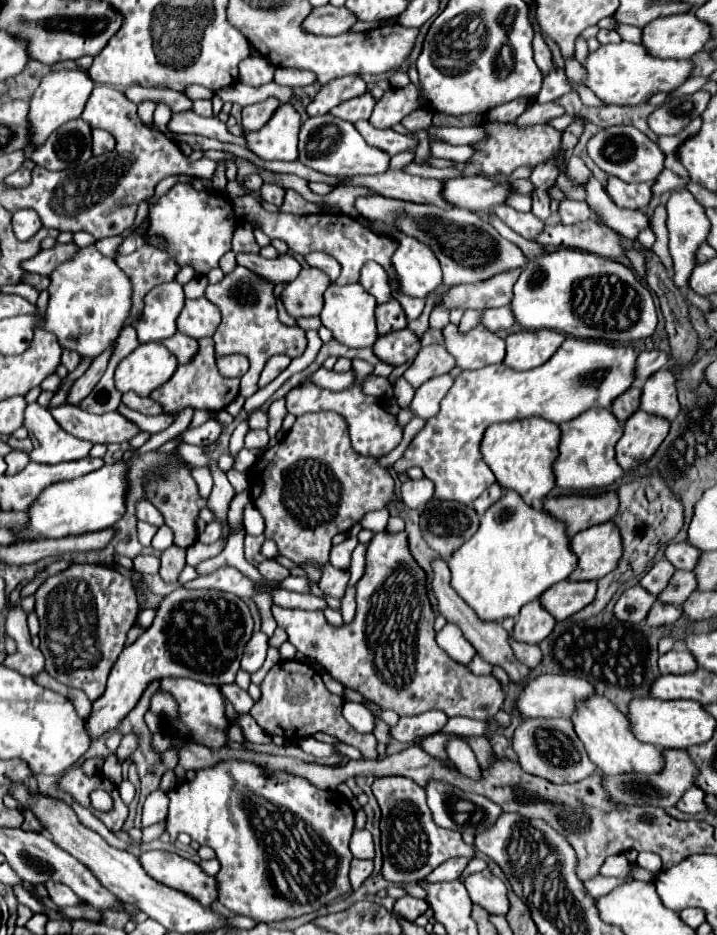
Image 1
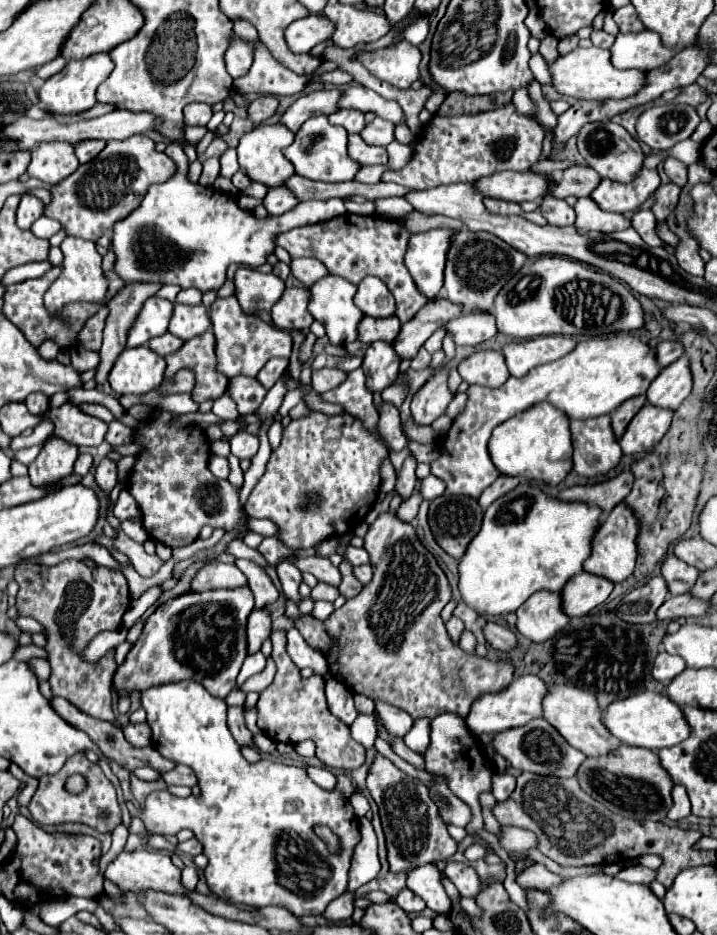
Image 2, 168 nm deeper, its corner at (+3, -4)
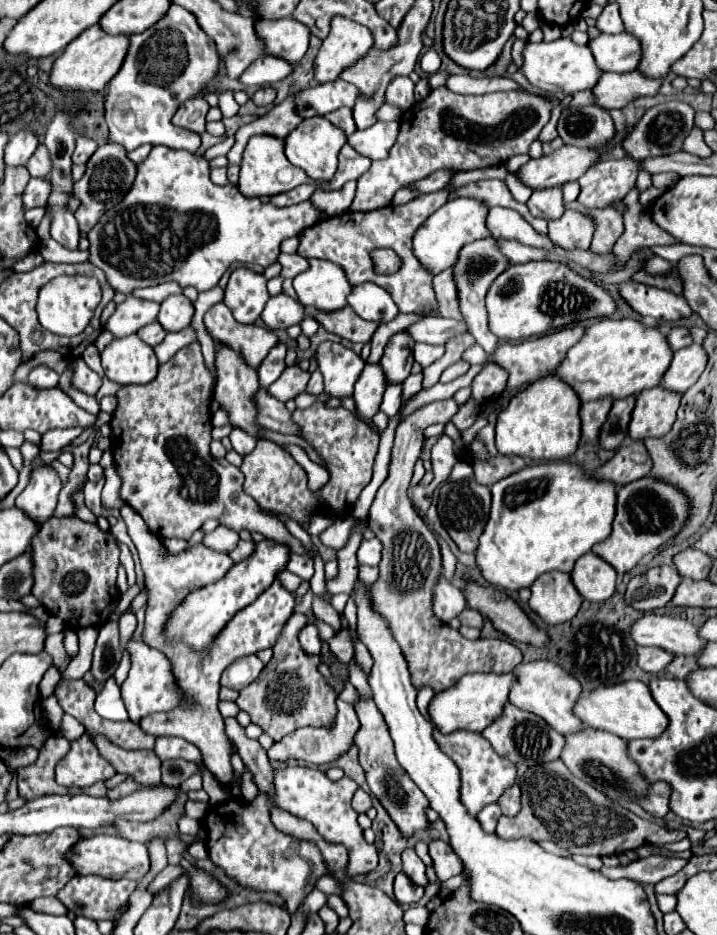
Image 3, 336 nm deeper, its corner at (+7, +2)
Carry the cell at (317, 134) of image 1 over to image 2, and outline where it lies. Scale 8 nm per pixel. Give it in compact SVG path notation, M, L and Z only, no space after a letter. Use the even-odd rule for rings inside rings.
M318 116L318 118L310 118L310 122L306 122L302 130L298 130L294 144L284 150L284 156L292 162L298 176L304 176L308 180L320 180L320 182L346 182L352 180L360 168L354 160L348 158L346 142L348 142L346 130L342 130L340 126L330 126L326 116Z

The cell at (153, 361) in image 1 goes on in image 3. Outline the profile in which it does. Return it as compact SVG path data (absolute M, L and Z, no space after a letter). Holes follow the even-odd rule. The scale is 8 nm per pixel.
M136 334L112 340L100 356L106 376L120 386L148 384L158 372L154 350Z

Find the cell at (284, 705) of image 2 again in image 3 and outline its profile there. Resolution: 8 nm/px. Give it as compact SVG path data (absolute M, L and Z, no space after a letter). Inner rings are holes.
M304 614L290 616L286 628L282 628L282 636L278 636L274 644L272 660L264 666L256 682L240 690L240 696L236 700L236 704L250 714L252 722L258 724L274 740L282 740L286 734L294 732L300 726L330 728L330 724L334 724L334 688L318 672L320 658L306 656L296 640L296 634L304 624Z

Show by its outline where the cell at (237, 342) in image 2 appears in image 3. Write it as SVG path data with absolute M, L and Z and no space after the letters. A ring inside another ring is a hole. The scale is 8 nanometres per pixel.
M224 302L214 304L206 312L204 324L214 338L230 344L230 348L234 348L252 368L258 368L268 350L278 344L278 336L272 330L256 324L240 324L234 320L230 308Z

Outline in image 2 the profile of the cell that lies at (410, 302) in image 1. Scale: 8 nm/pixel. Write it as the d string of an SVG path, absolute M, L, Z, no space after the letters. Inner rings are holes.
M342 214L322 224L294 228L286 234L280 234L276 244L288 250L292 258L312 256L320 260L328 272L348 278L352 284L360 284L366 276L378 276L388 290L396 298L396 316L404 324L416 316L416 312L428 302L428 298L414 286L414 280L404 264L406 246L410 240L410 230L396 218L386 218L380 214L370 216L356 216L356 214Z

